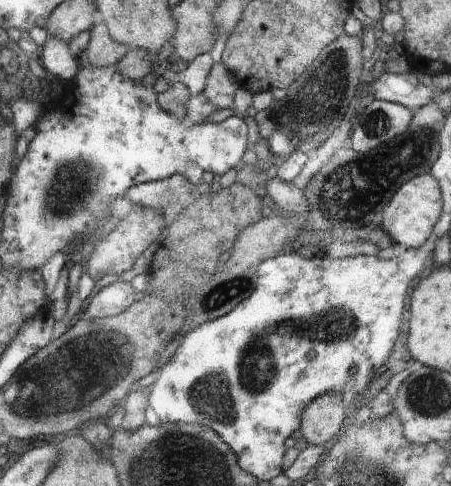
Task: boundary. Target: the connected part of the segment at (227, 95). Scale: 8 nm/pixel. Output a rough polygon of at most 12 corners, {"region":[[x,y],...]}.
{"region":[[216,63],[205,90],[220,109],[232,108],[240,88],[234,74]]}

